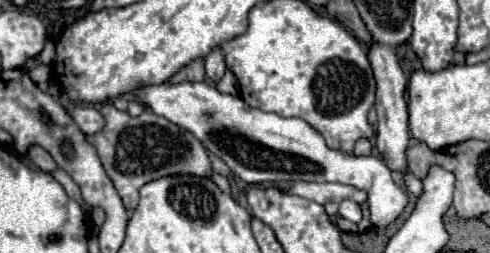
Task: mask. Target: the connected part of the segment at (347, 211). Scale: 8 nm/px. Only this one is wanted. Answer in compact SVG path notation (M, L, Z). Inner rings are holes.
M344 200L344 202L340 202L340 212L338 212L342 218L346 218L346 220L350 220L350 222L360 222L362 220L362 208L360 208L360 204L356 204L356 202L352 202L352 200Z

